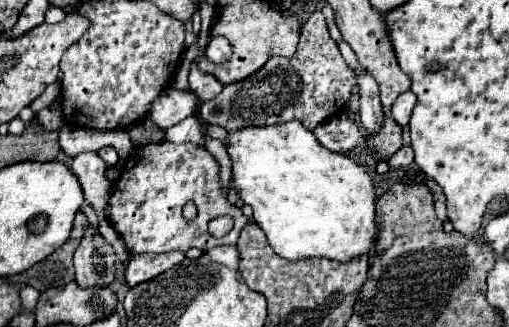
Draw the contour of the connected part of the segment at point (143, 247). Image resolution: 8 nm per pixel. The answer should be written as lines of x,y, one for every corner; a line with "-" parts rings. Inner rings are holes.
170,141
136,147
132,151
132,157
124,163
122,175
114,183
108,201
108,219
124,239
130,255
188,251
190,247
208,251
216,245
236,245
242,227
248,223
242,209
226,199
220,183
220,163
210,151
192,143
174,145
-
186,201
194,201
198,207
198,217
194,221
182,217
-
220,215
230,215
234,227
228,235
216,239
208,233
208,221

